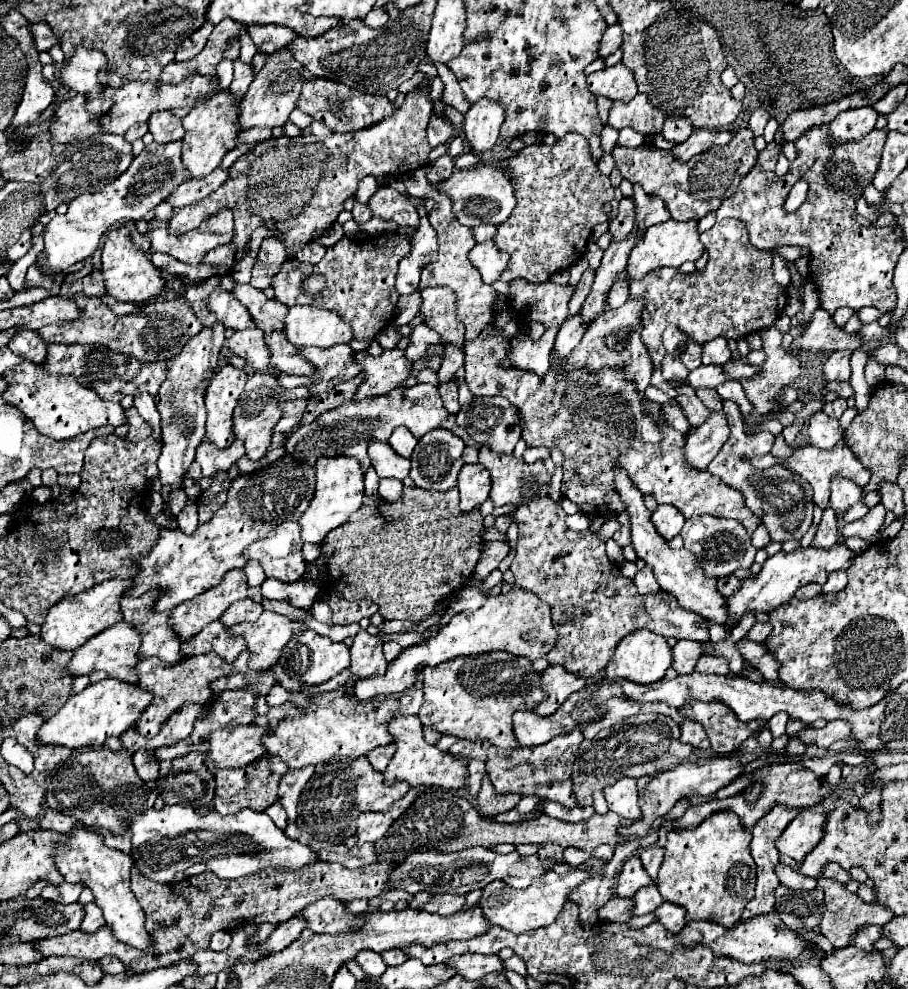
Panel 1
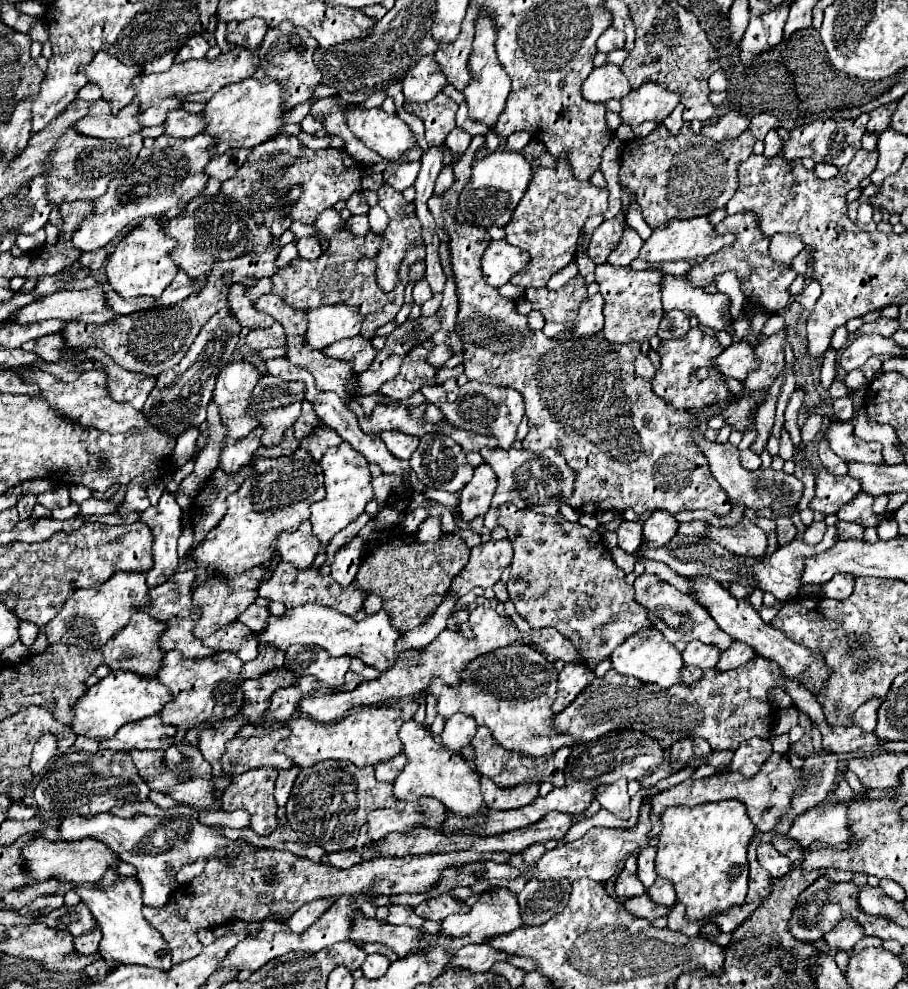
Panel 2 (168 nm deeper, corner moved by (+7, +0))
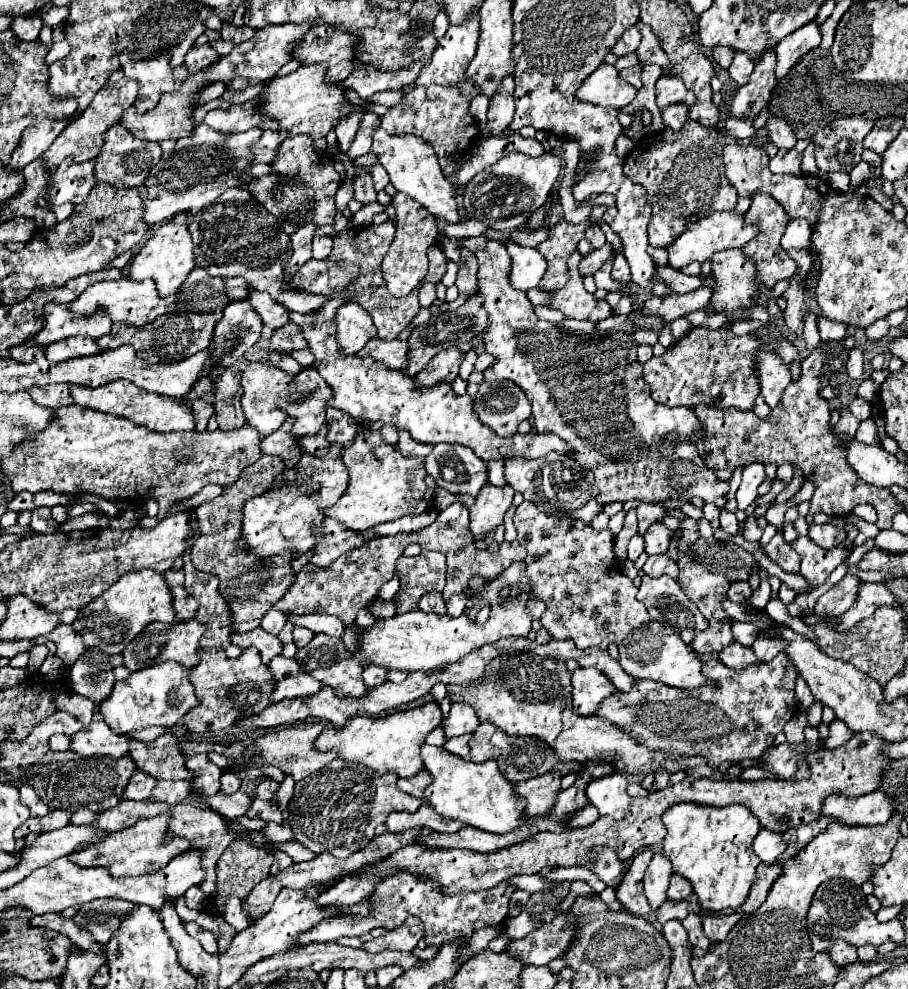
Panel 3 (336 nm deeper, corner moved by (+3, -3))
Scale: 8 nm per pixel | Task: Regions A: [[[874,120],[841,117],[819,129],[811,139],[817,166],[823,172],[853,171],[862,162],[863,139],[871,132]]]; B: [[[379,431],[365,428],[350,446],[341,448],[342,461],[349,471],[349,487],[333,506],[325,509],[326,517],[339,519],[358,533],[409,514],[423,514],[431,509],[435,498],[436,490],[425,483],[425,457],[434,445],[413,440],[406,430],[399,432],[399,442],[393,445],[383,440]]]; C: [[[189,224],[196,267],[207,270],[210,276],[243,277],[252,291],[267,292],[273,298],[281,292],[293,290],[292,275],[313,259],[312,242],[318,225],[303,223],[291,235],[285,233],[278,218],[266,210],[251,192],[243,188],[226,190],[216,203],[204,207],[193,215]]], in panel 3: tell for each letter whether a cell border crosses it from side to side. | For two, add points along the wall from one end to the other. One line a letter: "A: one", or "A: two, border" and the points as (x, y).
A: one
B: two, border (397, 444), (398, 449), (405, 456), (421, 456), (424, 459)
C: two, border (290, 235), (291, 253), (285, 264), (285, 275), (290, 280)

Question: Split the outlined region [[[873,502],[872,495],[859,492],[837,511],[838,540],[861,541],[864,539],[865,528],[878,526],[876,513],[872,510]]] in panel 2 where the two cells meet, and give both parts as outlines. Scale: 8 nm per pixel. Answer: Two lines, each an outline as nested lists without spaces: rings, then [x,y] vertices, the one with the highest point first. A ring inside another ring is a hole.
[[[859,492],[837,511],[836,516],[841,521],[857,522],[866,528],[878,526],[876,513],[872,510],[873,502],[872,495]]]
[[[839,520],[836,523],[838,540],[863,540],[866,527],[857,522],[847,522]]]

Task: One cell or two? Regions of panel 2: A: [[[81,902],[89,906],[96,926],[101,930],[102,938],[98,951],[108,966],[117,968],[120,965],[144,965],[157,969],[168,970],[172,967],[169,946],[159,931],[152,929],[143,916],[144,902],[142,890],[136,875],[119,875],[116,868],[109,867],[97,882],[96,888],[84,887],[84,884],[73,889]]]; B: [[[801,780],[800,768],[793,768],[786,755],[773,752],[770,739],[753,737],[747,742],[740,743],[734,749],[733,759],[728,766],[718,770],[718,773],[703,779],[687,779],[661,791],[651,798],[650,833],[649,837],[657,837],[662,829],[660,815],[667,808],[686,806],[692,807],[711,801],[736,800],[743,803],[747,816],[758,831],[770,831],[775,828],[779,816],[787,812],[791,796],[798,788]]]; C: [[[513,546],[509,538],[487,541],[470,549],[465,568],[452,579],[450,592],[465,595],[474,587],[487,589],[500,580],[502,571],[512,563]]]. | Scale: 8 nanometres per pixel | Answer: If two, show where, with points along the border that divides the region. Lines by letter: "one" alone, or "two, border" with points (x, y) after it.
A: one
B: two, border (773, 752), (752, 775), (744, 776), (740, 773), (718, 772)
C: one

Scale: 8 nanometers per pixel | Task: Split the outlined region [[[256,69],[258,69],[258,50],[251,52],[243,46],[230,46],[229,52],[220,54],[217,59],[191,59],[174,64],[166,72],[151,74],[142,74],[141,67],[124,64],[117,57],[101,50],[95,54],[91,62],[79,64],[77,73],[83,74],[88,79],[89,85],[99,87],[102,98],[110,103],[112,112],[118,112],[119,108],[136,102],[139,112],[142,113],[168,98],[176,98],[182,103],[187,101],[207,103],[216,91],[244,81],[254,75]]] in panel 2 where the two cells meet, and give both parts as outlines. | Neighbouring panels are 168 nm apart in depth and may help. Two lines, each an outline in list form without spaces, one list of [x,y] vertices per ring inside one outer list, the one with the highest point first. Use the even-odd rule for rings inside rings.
[[[230,46],[228,53],[220,54],[214,60],[191,59],[184,63],[174,64],[166,72],[141,73],[133,77],[131,88],[135,91],[135,95],[132,102],[136,102],[141,113],[168,98],[176,98],[182,103],[187,101],[207,103],[216,91],[244,81],[247,77],[254,75],[256,69],[258,69],[258,50],[251,52],[243,46]]]
[[[101,50],[91,62],[79,64],[77,73],[83,74],[89,85],[97,85],[104,101],[110,103],[111,111],[118,112],[119,108],[132,103],[135,91],[131,88],[131,81],[141,72],[141,67],[124,64]]]

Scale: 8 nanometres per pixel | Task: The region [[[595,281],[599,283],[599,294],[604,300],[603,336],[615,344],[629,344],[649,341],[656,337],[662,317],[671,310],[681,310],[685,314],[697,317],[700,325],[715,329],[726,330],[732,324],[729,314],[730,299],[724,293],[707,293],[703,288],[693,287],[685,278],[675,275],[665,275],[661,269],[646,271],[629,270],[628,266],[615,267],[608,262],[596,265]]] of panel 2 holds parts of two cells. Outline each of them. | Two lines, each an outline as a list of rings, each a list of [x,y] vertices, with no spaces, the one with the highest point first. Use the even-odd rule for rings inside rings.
[[[606,262],[596,265],[594,274],[594,280],[599,283],[599,294],[604,300],[603,336],[615,344],[642,344],[656,337],[660,321],[666,313],[662,306],[662,282],[665,273],[661,269],[633,271],[628,266],[615,267]]]
[[[665,275],[662,282],[662,306],[668,312],[681,310],[697,317],[700,325],[726,330],[732,324],[729,314],[730,299],[724,293],[707,293],[703,288],[693,287],[685,278]]]

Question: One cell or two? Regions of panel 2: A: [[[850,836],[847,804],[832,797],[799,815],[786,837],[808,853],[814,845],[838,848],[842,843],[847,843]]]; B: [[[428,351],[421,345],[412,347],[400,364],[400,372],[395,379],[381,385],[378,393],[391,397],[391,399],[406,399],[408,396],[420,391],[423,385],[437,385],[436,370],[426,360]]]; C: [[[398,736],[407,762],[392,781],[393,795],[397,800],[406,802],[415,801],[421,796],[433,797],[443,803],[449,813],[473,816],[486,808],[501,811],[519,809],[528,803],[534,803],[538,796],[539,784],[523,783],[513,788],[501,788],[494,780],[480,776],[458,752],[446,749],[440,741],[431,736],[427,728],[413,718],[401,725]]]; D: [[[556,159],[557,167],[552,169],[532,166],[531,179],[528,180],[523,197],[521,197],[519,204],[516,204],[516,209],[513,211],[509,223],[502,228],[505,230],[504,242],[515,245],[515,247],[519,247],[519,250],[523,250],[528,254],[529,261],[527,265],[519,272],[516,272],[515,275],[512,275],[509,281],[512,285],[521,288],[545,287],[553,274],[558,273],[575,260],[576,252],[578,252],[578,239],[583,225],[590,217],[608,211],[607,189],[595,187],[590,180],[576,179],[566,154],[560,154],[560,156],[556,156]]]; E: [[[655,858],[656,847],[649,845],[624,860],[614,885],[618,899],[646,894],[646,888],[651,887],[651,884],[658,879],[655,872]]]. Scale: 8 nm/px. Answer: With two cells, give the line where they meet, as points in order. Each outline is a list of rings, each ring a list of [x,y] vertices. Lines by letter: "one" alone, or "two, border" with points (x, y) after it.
A: one
B: one
C: two, border (480, 776), (479, 789), (486, 807)
D: one
E: two, border (636, 854), (636, 876), (645, 888)

